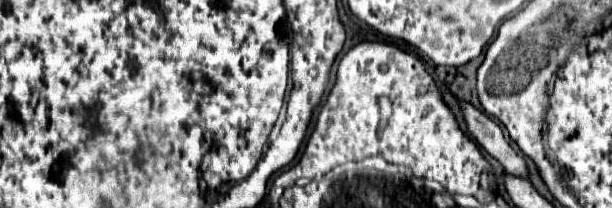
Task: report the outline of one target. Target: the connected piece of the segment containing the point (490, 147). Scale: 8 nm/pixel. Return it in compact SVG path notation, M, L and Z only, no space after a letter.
M460 102L460 110L464 114L464 122L466 122L468 134L490 156L494 156L506 168L506 172L528 178L524 156L518 156L518 152L506 142L504 132L498 126L498 122L494 122L494 120L490 122L490 116L488 114L480 112L478 108L474 108L472 104L466 104L466 102Z

